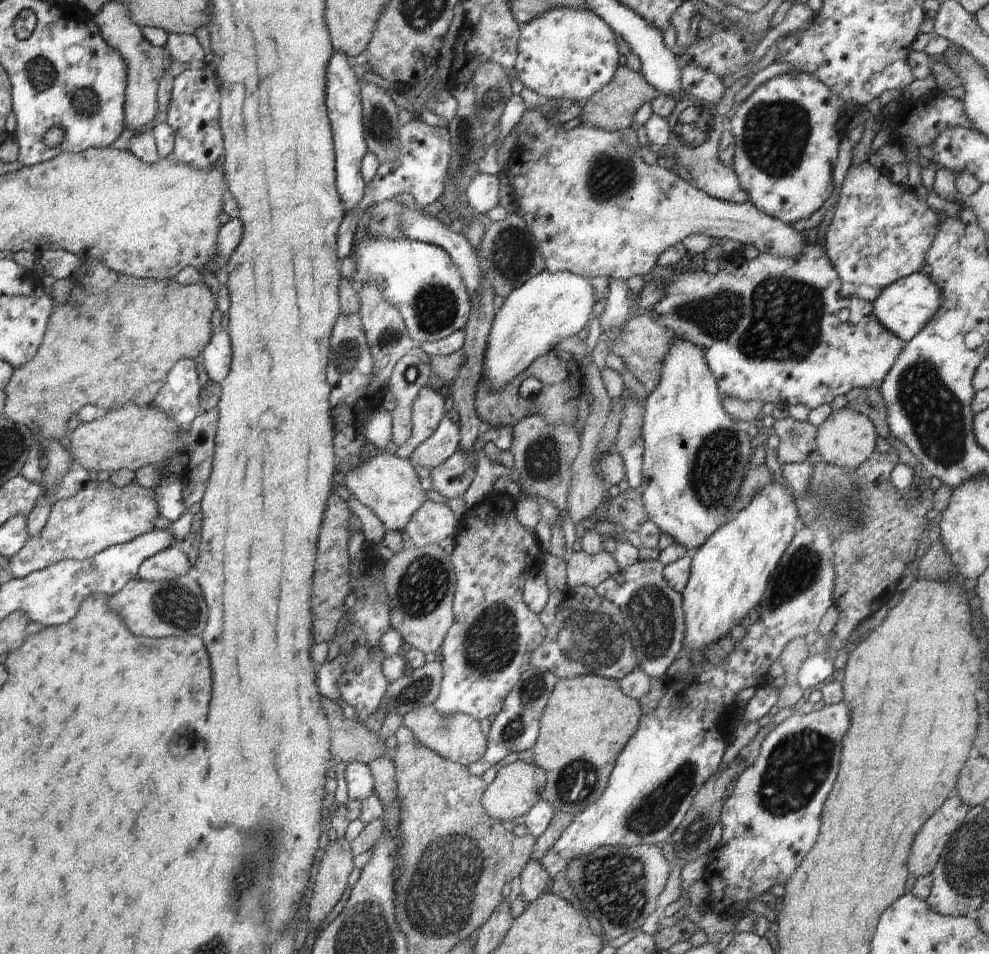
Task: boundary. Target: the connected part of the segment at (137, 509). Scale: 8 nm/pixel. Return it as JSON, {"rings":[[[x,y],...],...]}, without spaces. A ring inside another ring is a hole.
{"rings":[[[110,480],[87,481],[78,493],[67,499],[58,499],[46,526],[35,537],[30,537],[18,554],[8,558],[8,576],[24,578],[66,559],[84,560],[96,556],[112,545],[121,545],[154,529],[159,514],[157,494],[137,482],[125,487],[114,486]]]}

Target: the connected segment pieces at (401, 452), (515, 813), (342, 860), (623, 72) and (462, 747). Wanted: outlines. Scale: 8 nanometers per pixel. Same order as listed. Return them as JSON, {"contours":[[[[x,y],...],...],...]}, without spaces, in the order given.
{"contours":[[[[423,386],[414,399],[411,421],[412,436],[400,447],[391,447],[391,451],[400,458],[408,459],[412,451],[422,441],[430,438],[438,428],[440,421],[446,416],[449,401],[430,386]]],[[[518,759],[500,768],[495,779],[484,791],[481,803],[488,816],[499,820],[501,823],[512,821],[522,814],[526,814],[536,802],[543,798],[547,774],[543,768],[536,764],[527,764]]],[[[344,836],[330,841],[325,848],[318,874],[314,878],[314,891],[309,904],[309,932],[321,926],[348,886],[348,876],[355,868],[350,843]]],[[[626,65],[617,68],[614,78],[583,104],[579,126],[594,127],[606,132],[623,131],[631,126],[637,110],[645,102],[651,102],[660,94],[640,73],[630,70]]],[[[424,705],[418,710],[407,712],[402,725],[409,728],[422,746],[428,747],[446,760],[467,767],[477,763],[487,749],[487,738],[480,729],[480,721],[466,713],[443,715],[433,705]]]]}

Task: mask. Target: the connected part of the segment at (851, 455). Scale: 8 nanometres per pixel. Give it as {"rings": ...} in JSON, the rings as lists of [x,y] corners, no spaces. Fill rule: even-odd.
{"rings":[[[846,406],[832,411],[818,427],[818,452],[824,462],[831,465],[856,468],[871,457],[875,451],[878,436],[873,422],[866,415]]]}

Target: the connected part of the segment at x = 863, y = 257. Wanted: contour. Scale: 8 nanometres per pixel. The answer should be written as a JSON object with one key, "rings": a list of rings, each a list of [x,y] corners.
{"rings":[[[877,158],[851,166],[845,176],[836,211],[827,228],[824,242],[826,256],[838,273],[842,293],[874,302],[889,284],[919,272],[940,221],[938,211],[932,211],[926,201],[919,200],[914,189],[910,186],[892,184],[888,180],[886,169],[878,164]]]}

